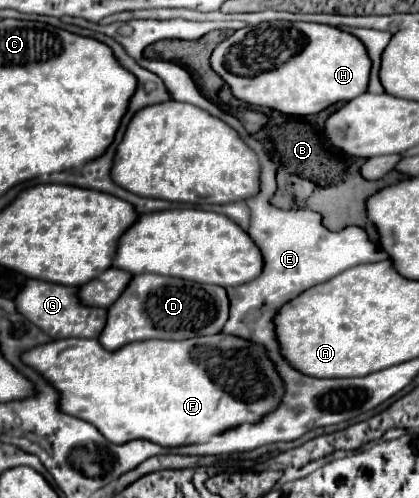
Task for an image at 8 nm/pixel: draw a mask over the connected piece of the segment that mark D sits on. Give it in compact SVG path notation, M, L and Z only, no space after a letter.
M154 273L134 275L124 293L110 307L106 329L98 341L104 349L116 351L132 341L144 339L190 339L220 333L228 321L228 297L220 285L202 285L178 277L164 277Z

